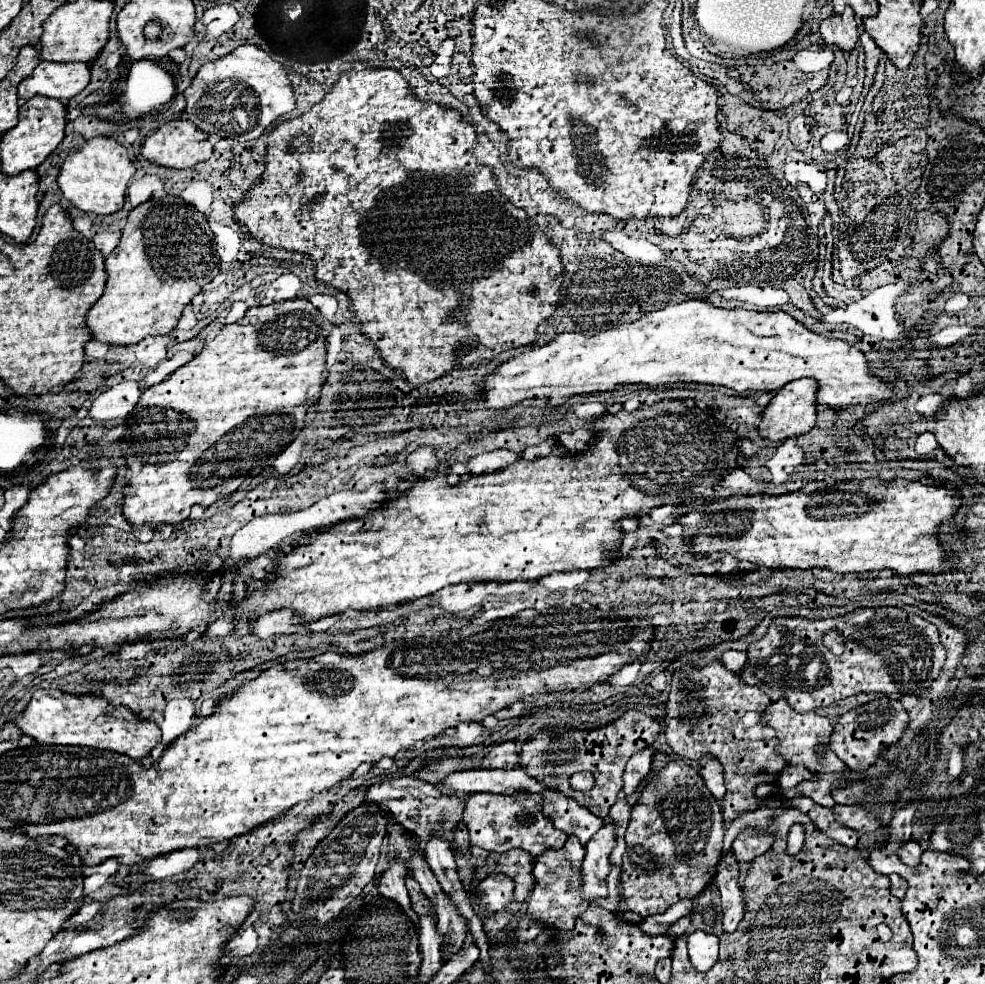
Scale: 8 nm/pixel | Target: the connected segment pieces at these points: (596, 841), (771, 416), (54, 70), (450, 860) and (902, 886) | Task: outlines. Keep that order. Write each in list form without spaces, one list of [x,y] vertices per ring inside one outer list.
[[[610,821],[606,823],[600,831],[592,835],[592,839],[586,843],[586,857],[582,863],[584,871],[584,895],[586,901],[594,901],[594,897],[606,897],[606,875],[610,873],[610,853],[616,845],[616,823]]]
[[[810,377],[798,379],[794,383],[784,385],[774,395],[774,399],[768,403],[768,407],[764,409],[762,421],[758,425],[760,435],[770,439],[770,441],[782,441],[782,439],[788,439],[788,437],[810,431],[814,427],[814,423],[816,423],[816,413],[818,413],[816,411],[816,393],[818,393],[818,383],[814,379],[810,379]]]
[[[42,61],[20,85],[18,97],[30,99],[36,95],[54,99],[72,99],[90,81],[88,63],[50,63]]]
[[[430,835],[428,843],[424,845],[424,853],[426,853],[428,865],[436,873],[442,889],[452,895],[452,901],[456,903],[458,913],[462,913],[462,917],[466,917],[470,921],[470,925],[468,925],[470,933],[474,935],[474,941],[482,951],[480,961],[486,963],[490,945],[486,943],[486,933],[482,931],[482,921],[476,917],[472,903],[470,903],[470,897],[468,897],[468,893],[464,891],[464,887],[458,879],[458,867],[456,867],[456,861],[454,861],[454,853],[450,849],[450,843],[446,839],[438,837],[438,835]]]
[[[898,874],[889,875],[890,883],[892,883],[892,895],[896,895],[898,899],[902,899],[904,897],[904,893],[906,893],[906,881],[904,881],[903,877],[900,877]]]

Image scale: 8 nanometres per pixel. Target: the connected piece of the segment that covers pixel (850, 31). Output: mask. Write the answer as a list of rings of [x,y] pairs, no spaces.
[[[850,7],[842,15],[830,15],[820,23],[820,35],[826,45],[836,45],[842,51],[852,51],[858,41],[858,23]]]

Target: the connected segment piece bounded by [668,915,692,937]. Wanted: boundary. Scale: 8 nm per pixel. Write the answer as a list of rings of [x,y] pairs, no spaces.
[[[684,915],[680,921],[676,921],[676,923],[668,929],[668,935],[670,935],[670,937],[676,937],[676,935],[686,933],[688,927],[690,927],[690,923],[692,923],[692,917],[690,917],[690,915]]]

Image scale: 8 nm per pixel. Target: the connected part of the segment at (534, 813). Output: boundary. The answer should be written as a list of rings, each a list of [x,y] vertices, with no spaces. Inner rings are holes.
[[[516,791],[512,795],[492,795],[492,793],[474,793],[466,797],[466,807],[462,813],[464,823],[470,831],[470,843],[486,851],[506,853],[514,847],[522,847],[532,855],[540,855],[546,849],[558,849],[566,843],[568,835],[554,827],[552,819],[544,815],[544,795]]]

